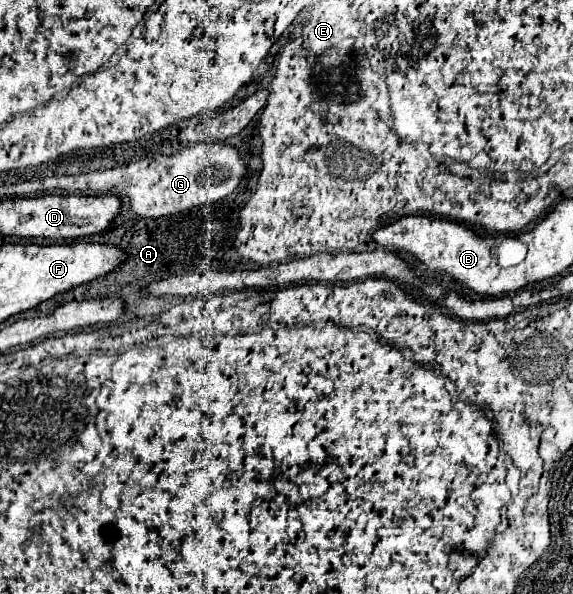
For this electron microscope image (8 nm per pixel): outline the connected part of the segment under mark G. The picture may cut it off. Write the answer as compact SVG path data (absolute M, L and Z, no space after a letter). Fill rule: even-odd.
M192 144L172 156L140 160L116 170L94 172L94 194L116 194L130 200L130 210L138 218L160 218L228 196L244 176L246 166L240 154L228 144Z

